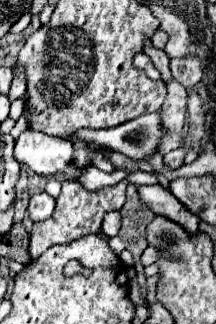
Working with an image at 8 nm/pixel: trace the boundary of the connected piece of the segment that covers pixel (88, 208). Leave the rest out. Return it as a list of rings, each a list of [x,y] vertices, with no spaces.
[[[138,170],[128,175],[126,179],[115,184],[115,186],[107,186],[107,188],[97,190],[97,192],[87,192],[75,180],[63,182],[63,188],[61,188],[61,194],[57,198],[57,206],[55,206],[53,216],[49,220],[45,220],[45,222],[35,222],[33,224],[29,246],[29,253],[32,260],[36,260],[49,246],[53,246],[53,244],[65,244],[65,242],[77,240],[79,236],[85,236],[85,234],[103,234],[103,230],[101,230],[103,216],[107,212],[111,212],[111,210],[119,210],[125,204],[125,188],[130,183],[139,186],[153,185],[158,184],[158,178],[152,173]]]

